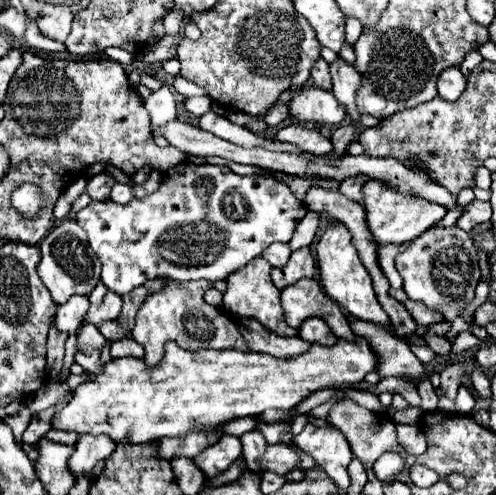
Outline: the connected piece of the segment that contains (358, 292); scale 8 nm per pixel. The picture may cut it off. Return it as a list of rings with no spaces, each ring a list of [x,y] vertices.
[[[338,223],[338,225],[332,225],[326,229],[326,233],[322,235],[322,239],[316,247],[316,257],[318,257],[322,287],[332,301],[336,301],[342,309],[346,309],[348,315],[354,315],[356,319],[372,321],[372,323],[380,323],[380,325],[390,323],[390,317],[386,315],[386,311],[382,309],[382,305],[376,299],[376,293],[372,289],[372,279],[370,279],[366,267],[362,265],[362,261],[356,253],[356,247],[352,245],[352,235],[348,233],[348,229],[344,225]]]

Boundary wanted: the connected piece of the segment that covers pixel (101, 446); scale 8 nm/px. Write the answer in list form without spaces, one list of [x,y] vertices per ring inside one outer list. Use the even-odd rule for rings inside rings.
[[[84,435],[76,443],[76,451],[70,457],[70,469],[74,475],[88,473],[92,475],[92,467],[106,459],[116,449],[116,443],[104,435]]]

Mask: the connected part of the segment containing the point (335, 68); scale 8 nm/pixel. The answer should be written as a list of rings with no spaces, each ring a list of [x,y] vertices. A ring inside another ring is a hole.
[[[342,57],[332,61],[328,67],[330,67],[330,75],[332,75],[332,83],[334,83],[332,91],[334,91],[336,99],[346,105],[350,121],[354,125],[358,125],[360,123],[360,113],[356,109],[354,99],[356,99],[356,91],[360,87],[360,81],[362,81],[360,73],[356,71],[354,65],[346,63]]]

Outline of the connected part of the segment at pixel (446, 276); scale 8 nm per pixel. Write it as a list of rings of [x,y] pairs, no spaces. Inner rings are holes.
[[[432,227],[414,239],[402,253],[396,255],[396,269],[404,279],[404,291],[410,299],[422,301],[432,309],[438,309],[446,321],[452,323],[448,333],[450,341],[454,335],[468,331],[470,325],[458,315],[474,297],[474,289],[480,281],[478,251],[472,235],[460,227]]]

